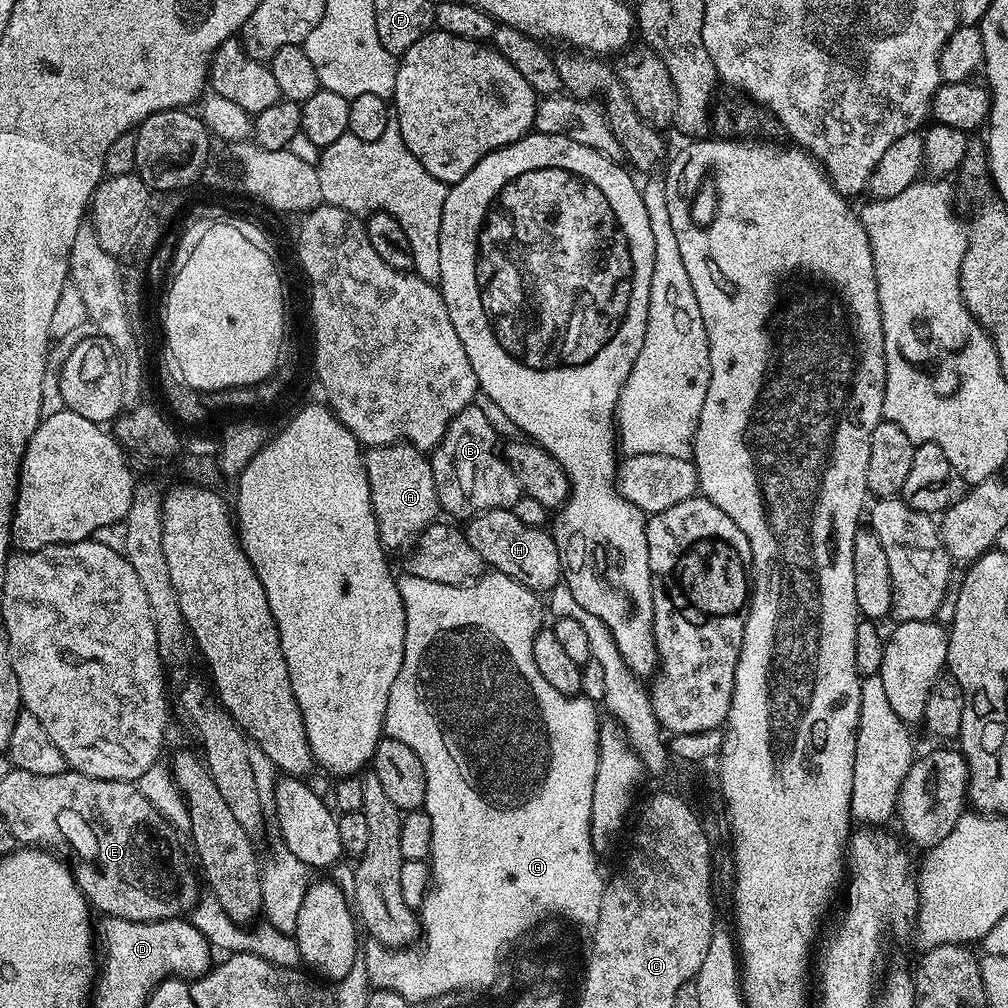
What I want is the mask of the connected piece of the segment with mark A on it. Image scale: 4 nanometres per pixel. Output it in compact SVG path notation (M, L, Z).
M403 442L368 448L363 457L380 543L391 553L399 548L411 549L429 524L437 519L438 501L431 459L414 445Z

